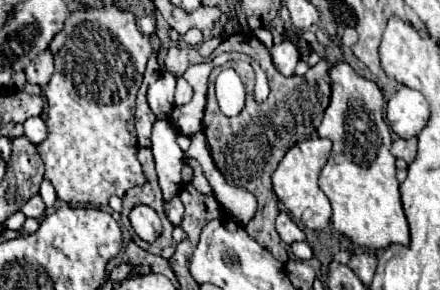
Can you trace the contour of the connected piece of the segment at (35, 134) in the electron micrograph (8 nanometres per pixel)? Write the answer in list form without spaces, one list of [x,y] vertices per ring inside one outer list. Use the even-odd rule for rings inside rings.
[[[37,116],[37,118],[29,118],[27,122],[25,122],[25,136],[29,138],[29,142],[31,144],[41,144],[47,136],[49,136],[49,128],[47,128],[47,122],[41,118],[41,116]]]

